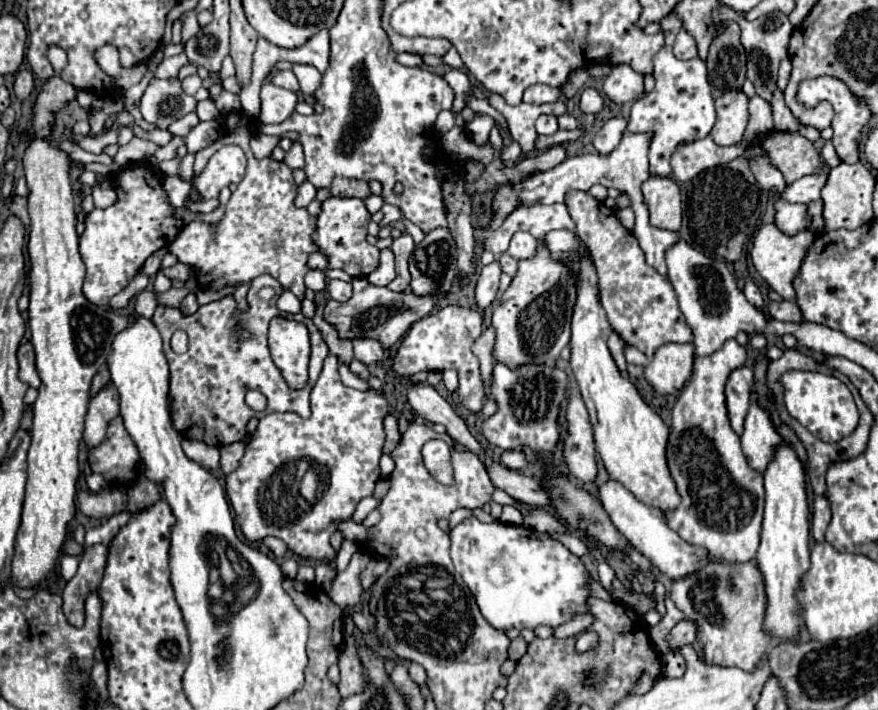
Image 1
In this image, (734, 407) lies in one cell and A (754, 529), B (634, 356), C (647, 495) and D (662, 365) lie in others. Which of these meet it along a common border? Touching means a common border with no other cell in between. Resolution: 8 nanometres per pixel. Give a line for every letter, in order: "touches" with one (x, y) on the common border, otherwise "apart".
A: touches (725, 398)
B: apart
C: apart
D: apart

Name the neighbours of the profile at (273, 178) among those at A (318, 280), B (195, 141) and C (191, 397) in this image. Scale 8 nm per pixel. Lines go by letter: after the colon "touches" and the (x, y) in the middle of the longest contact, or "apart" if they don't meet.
A: touches (304, 278)
B: touches (212, 142)
C: touches (259, 275)

